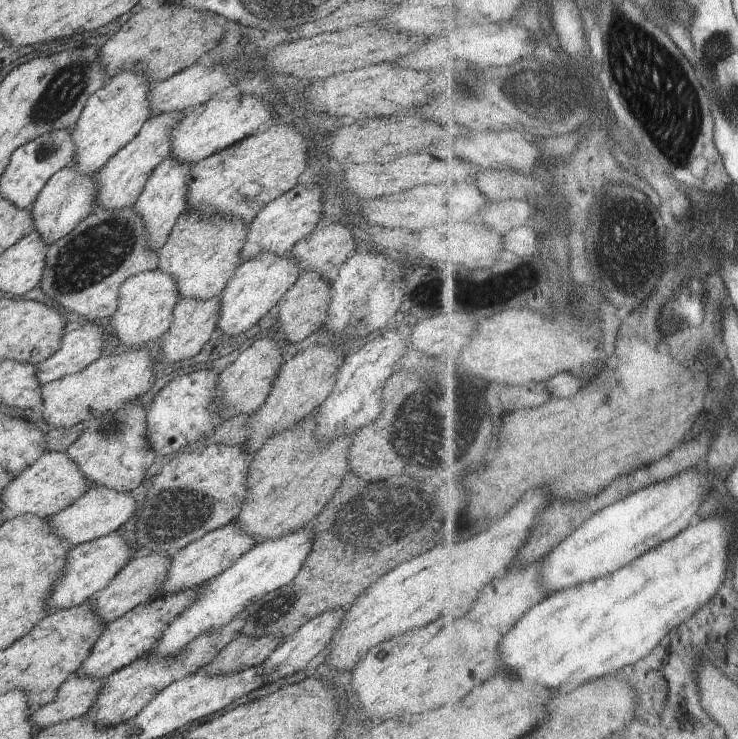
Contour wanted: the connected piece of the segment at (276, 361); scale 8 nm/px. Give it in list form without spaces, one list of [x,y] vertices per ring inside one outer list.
[[[260,331],[254,334],[254,344],[251,344],[244,352],[235,358],[234,362],[225,369],[218,368],[218,384],[214,390],[214,404],[221,415],[221,420],[230,418],[230,414],[250,414],[252,410],[258,410],[266,400],[274,380],[278,378],[278,372],[285,363],[280,349],[282,342],[276,343],[273,338],[264,336],[258,340]]]

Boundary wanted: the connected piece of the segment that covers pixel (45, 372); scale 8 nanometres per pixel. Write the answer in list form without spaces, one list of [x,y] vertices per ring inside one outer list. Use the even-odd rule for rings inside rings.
[[[89,321],[66,333],[59,349],[37,365],[38,382],[45,385],[84,370],[102,356],[107,337],[102,326]]]

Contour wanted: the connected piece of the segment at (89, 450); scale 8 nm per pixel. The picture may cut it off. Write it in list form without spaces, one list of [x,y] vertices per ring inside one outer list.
[[[126,402],[118,410],[94,416],[88,427],[67,448],[67,454],[78,464],[82,474],[95,486],[110,486],[116,492],[129,492],[142,484],[151,470],[156,452],[146,438],[146,413],[149,404]]]

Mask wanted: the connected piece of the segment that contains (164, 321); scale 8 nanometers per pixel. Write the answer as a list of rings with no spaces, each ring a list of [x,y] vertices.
[[[160,268],[138,272],[127,278],[120,286],[118,310],[112,315],[112,326],[121,344],[143,347],[147,342],[158,340],[170,328],[172,313],[182,296],[176,280]]]

